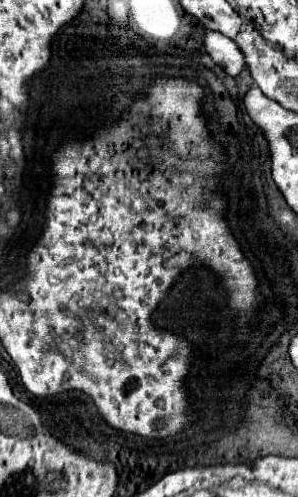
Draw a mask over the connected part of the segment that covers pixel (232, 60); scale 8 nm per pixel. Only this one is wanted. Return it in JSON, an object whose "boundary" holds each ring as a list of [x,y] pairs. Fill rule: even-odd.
{"boundary":[[[208,30],[206,38],[204,38],[204,46],[206,52],[212,56],[212,60],[216,64],[220,64],[224,68],[226,74],[230,76],[238,76],[244,68],[244,54],[238,48],[236,42],[232,42],[230,38]]]}

